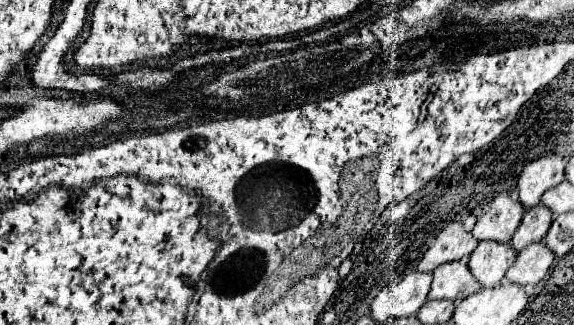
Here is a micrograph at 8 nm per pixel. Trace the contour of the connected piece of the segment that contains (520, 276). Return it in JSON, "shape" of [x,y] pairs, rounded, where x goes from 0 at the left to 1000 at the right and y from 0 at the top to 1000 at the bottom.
{"shape":[[[944,745],[923,751],[902,782],[895,818],[882,837],[882,862],[902,880],[934,880],[958,831],[962,800],[965,782]]]}

